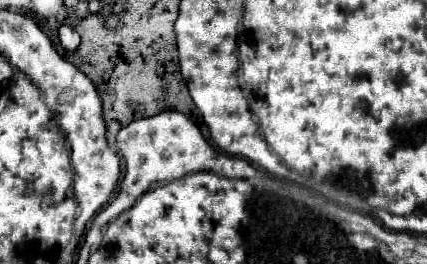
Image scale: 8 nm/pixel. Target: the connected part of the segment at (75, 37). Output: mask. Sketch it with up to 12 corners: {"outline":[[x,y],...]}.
{"outline":[[61,26],[59,38],[67,52],[75,52],[81,38],[73,26]]}

